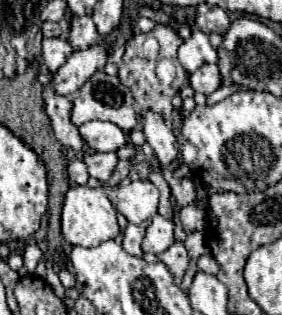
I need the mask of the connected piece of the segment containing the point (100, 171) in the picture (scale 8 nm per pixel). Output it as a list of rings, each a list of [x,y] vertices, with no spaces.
[[[94,152],[94,154],[84,156],[84,162],[86,162],[92,178],[96,178],[100,182],[108,182],[118,164],[118,154],[116,152],[108,152],[108,154]]]

